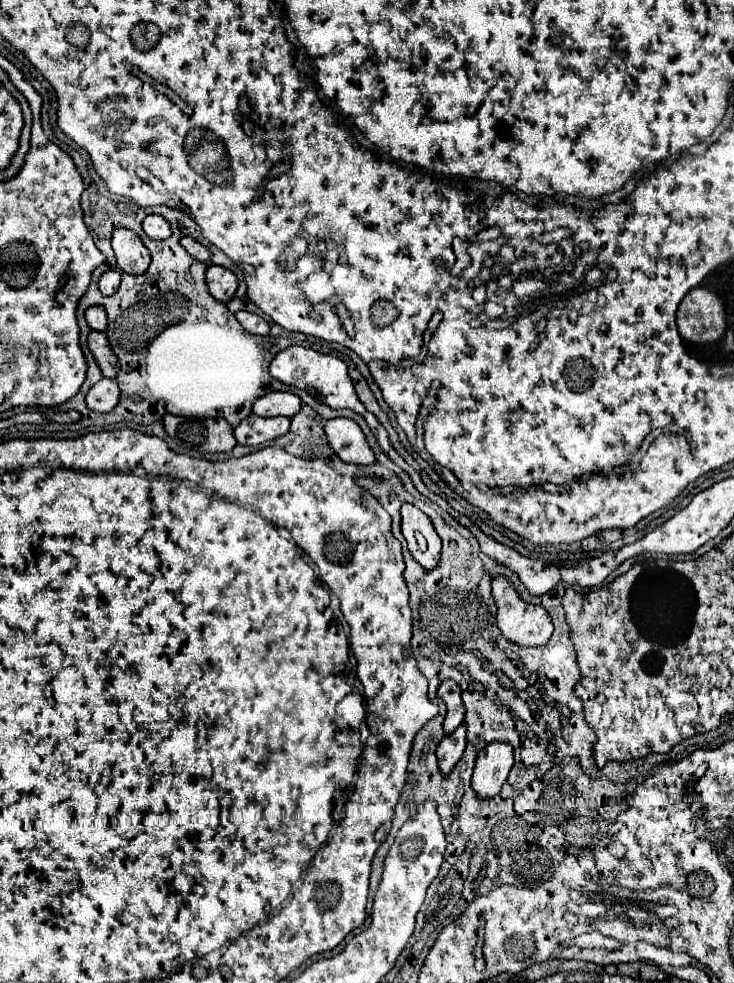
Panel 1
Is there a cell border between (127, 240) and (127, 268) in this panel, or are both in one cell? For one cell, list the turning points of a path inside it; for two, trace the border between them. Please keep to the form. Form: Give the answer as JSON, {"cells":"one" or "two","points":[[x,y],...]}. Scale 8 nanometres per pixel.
{"cells":"one","points":[[126,254]]}

